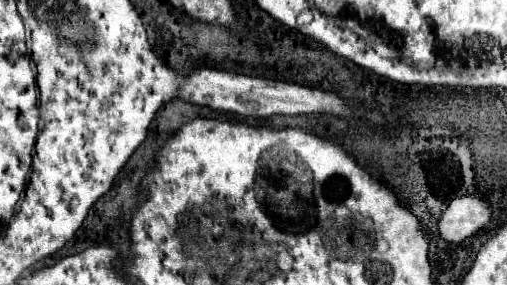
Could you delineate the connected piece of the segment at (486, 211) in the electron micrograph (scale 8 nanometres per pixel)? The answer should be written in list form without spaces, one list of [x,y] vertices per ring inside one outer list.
[[[482,196],[454,198],[438,218],[438,236],[446,242],[462,242],[490,220],[490,206]]]

